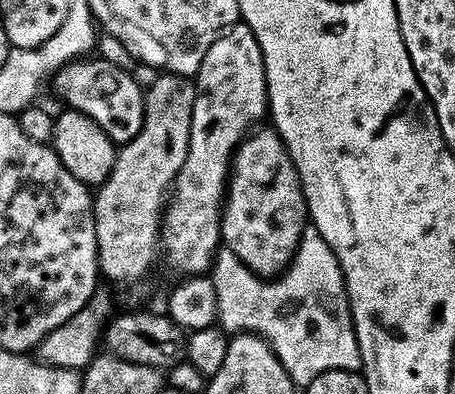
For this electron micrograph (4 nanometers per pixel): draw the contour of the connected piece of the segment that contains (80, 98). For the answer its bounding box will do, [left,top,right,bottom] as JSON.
[51,57,145,145]

